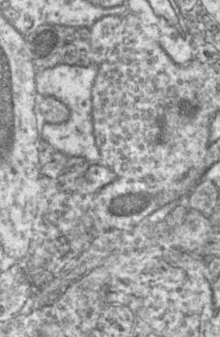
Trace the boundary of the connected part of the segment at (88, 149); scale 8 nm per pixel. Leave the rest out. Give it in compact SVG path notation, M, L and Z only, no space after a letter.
M63 62L52 67L38 70L35 76L36 91L42 96L53 96L64 103L69 111L69 118L62 123L46 122L41 130L41 138L48 142L55 151L68 157L83 157L90 164L102 163L101 154L96 145L92 117L92 87L98 73L98 66L68 65Z

